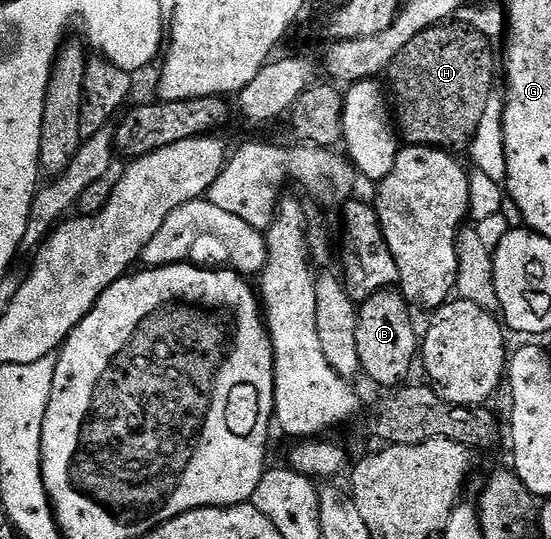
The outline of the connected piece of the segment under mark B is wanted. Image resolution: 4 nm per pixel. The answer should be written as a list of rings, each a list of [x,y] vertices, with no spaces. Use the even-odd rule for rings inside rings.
[[[397,290],[376,292],[360,305],[357,313],[355,339],[359,346],[361,372],[369,375],[375,383],[382,384],[385,390],[396,389],[413,364],[415,368],[419,356],[419,328],[417,332],[412,315],[409,303]]]

